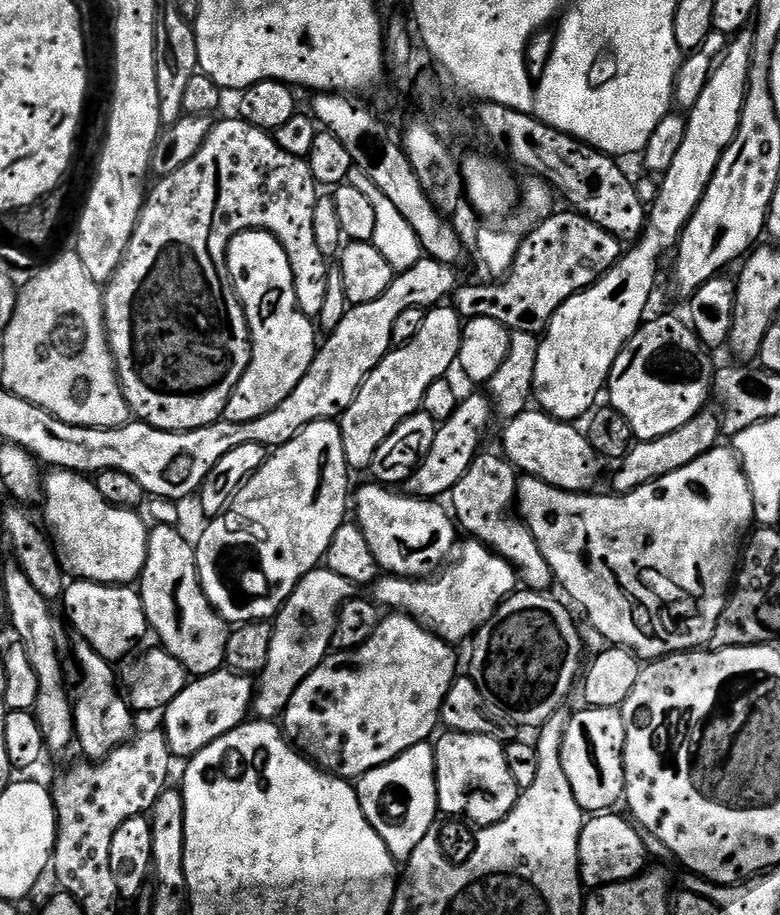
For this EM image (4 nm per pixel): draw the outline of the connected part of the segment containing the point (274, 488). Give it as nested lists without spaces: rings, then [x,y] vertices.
[[[319,420],[310,426],[302,429],[294,438],[290,438],[290,442],[286,442],[281,448],[275,449],[264,461],[259,470],[245,482],[238,490],[238,494],[232,500],[227,512],[223,516],[214,516],[207,521],[208,525],[204,528],[204,533],[200,536],[200,541],[195,541],[196,549],[196,565],[198,566],[198,574],[202,582],[202,590],[206,594],[206,598],[212,604],[212,608],[229,625],[239,626],[241,624],[253,624],[255,620],[265,622],[271,621],[279,612],[281,606],[290,598],[290,594],[296,589],[296,584],[303,576],[311,572],[327,557],[330,542],[334,542],[334,534],[338,534],[338,530],[346,523],[347,514],[350,512],[350,492],[348,496],[348,475],[350,469],[346,462],[346,450],[342,450],[342,434],[340,433],[340,425],[336,420]]]

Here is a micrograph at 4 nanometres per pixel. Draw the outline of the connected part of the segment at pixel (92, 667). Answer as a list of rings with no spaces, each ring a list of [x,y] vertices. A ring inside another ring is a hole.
[[[77,643],[76,660],[80,663],[80,681],[75,681],[72,697],[72,717],[76,727],[75,743],[85,752],[89,761],[104,760],[116,748],[127,744],[134,735],[131,704],[116,689],[116,672],[111,663],[103,660],[90,645]]]

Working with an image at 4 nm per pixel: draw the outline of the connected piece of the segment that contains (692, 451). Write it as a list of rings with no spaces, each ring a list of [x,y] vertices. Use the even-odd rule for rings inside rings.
[[[705,410],[686,426],[674,430],[674,434],[662,434],[662,438],[653,440],[641,440],[632,447],[630,454],[619,461],[616,473],[612,476],[611,491],[616,494],[633,492],[674,470],[682,470],[682,466],[688,466],[695,459],[701,458],[712,448],[717,447],[718,441],[722,436],[722,421],[715,411]]]

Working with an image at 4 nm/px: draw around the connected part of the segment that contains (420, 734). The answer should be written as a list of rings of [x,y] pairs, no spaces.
[[[407,614],[385,615],[365,644],[351,652],[333,651],[294,690],[282,717],[285,737],[317,768],[341,780],[359,780],[370,770],[398,758],[398,754],[433,739],[436,724],[438,728],[441,723],[442,702],[458,675],[452,648],[449,641]]]

